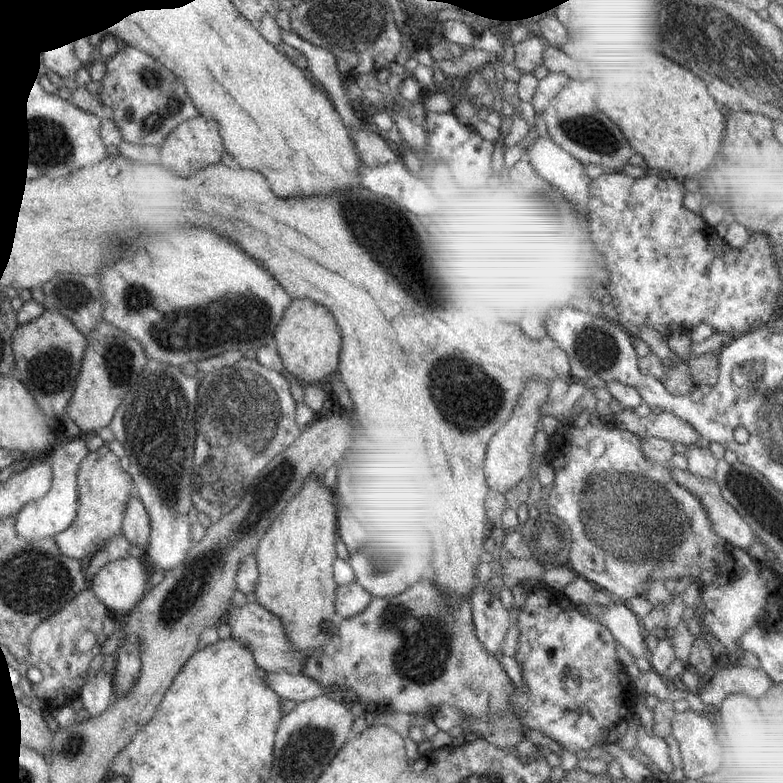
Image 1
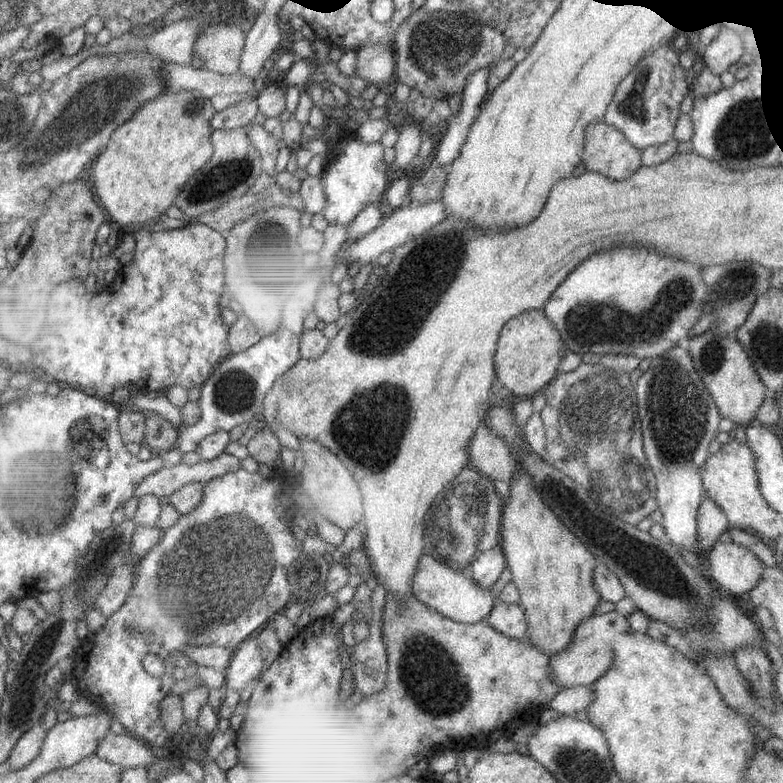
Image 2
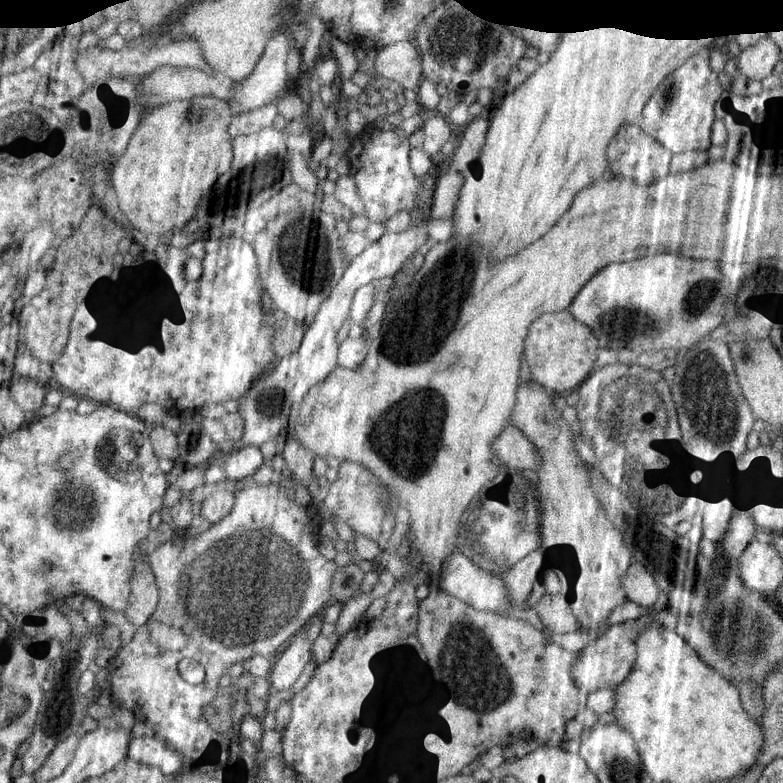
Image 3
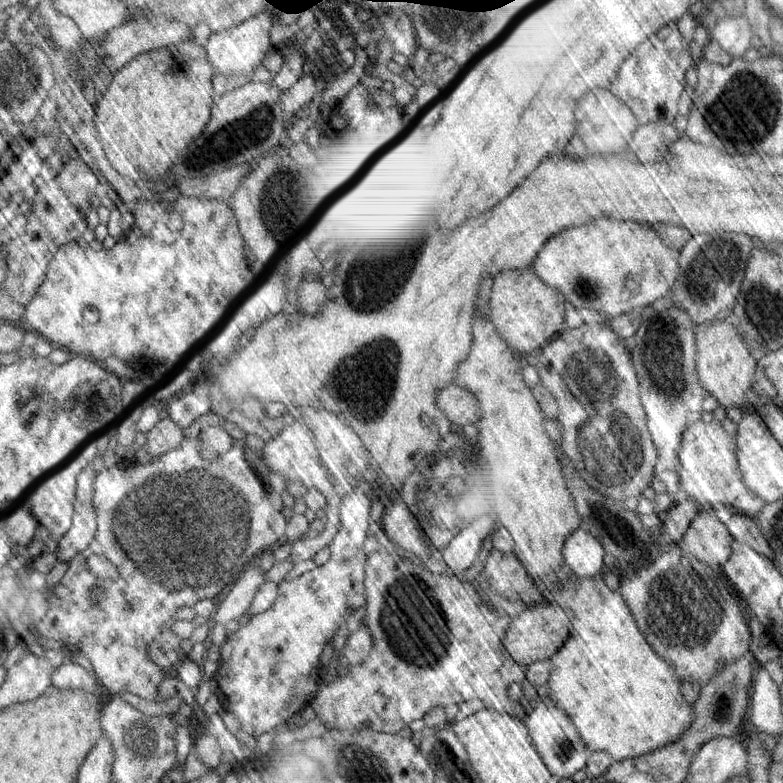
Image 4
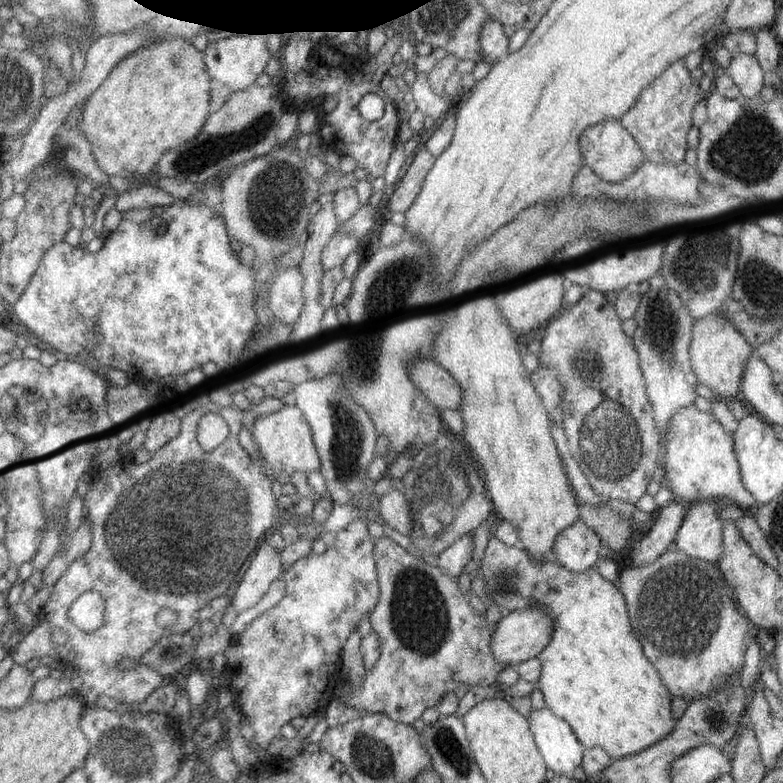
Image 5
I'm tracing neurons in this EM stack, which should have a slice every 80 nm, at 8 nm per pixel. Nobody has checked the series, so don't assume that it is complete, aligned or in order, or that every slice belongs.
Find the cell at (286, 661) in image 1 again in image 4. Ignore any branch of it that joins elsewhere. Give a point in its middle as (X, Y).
(535, 634)

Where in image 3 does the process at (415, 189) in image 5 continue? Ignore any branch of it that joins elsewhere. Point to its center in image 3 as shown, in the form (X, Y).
(448, 187)

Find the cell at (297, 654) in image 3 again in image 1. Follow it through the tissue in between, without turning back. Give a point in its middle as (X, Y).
(624, 626)

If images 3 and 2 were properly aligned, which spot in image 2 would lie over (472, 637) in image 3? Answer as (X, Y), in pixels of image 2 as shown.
(428, 640)

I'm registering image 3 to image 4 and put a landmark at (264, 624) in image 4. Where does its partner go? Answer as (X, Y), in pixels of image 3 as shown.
(322, 679)

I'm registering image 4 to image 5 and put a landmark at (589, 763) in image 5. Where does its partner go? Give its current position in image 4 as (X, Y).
(592, 765)

